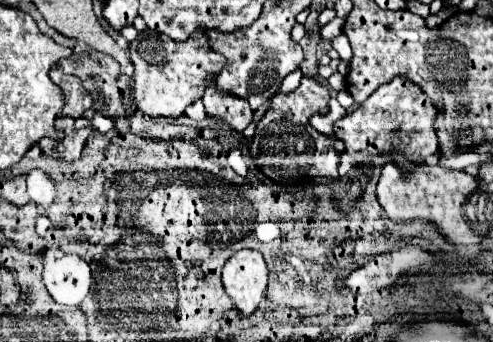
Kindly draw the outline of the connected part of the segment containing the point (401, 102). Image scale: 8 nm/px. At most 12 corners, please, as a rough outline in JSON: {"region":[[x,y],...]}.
{"region":[[394,78],[334,124],[344,152],[438,152],[436,108]]}

